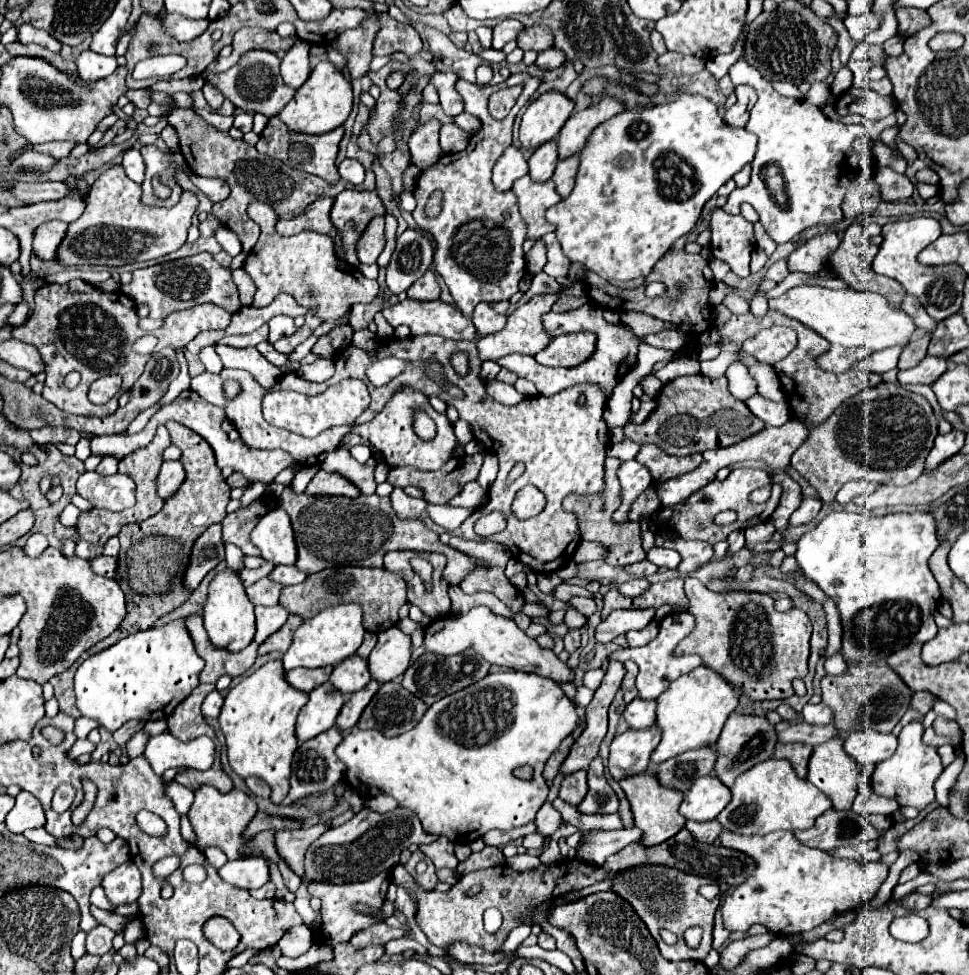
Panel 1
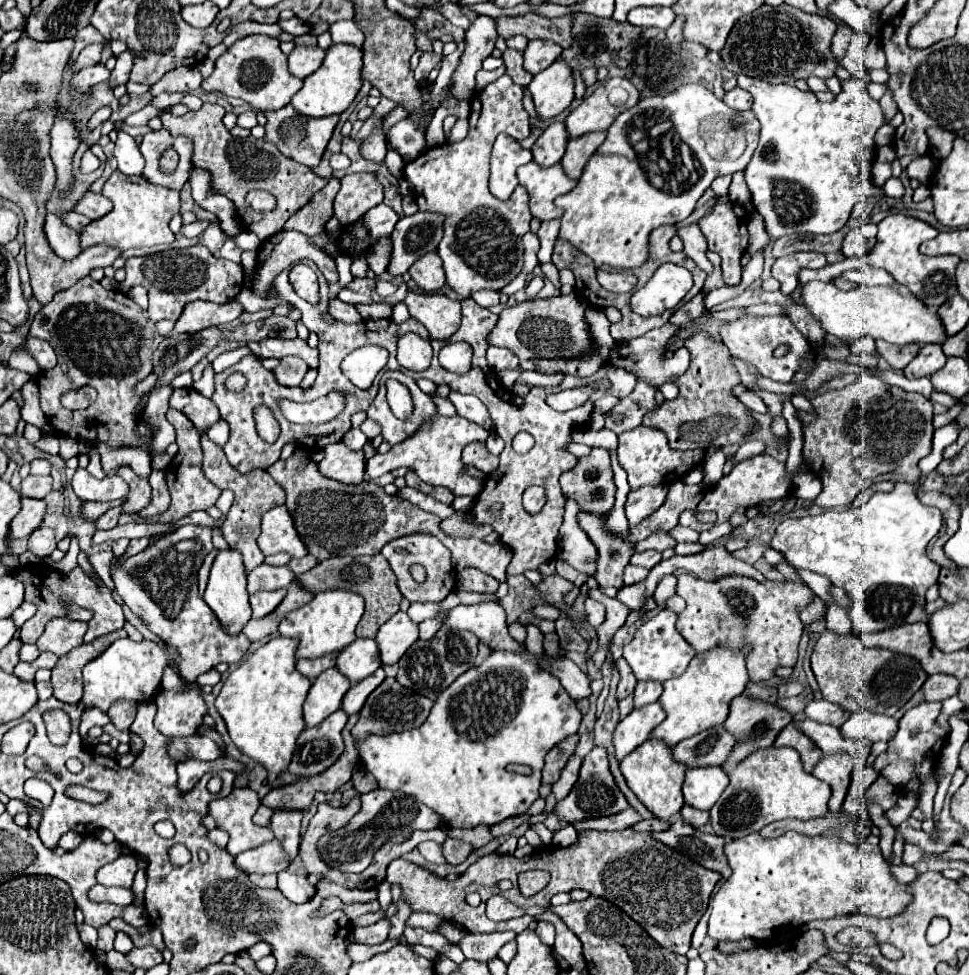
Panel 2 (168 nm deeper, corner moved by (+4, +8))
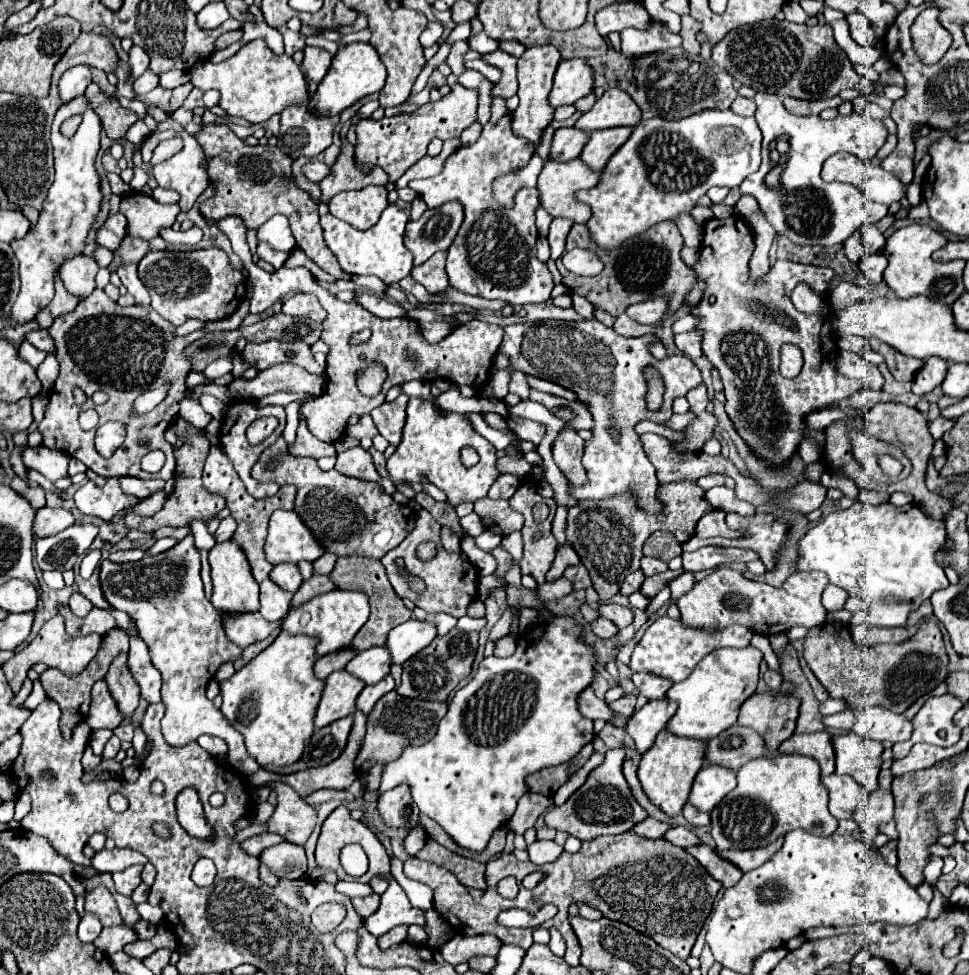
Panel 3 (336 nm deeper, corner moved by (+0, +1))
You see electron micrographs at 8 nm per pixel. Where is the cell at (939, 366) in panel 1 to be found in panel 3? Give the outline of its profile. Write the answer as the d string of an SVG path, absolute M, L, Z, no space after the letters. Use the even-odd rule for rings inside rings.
M928 358L922 366L922 370L916 374L914 378L914 384L912 384L912 392L916 396L922 396L922 394L928 394L932 392L936 386L940 386L944 382L948 374L948 362L942 360L942 358Z

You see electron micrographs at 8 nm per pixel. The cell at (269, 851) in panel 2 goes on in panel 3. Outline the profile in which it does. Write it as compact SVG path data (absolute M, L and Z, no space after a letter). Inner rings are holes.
M280 842L264 854L260 854L260 862L264 862L278 878L290 878L298 880L306 876L306 854L304 848L290 842Z

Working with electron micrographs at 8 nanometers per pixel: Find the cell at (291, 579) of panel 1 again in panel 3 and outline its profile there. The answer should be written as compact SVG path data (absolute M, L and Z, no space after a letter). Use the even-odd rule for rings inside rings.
M324 554L324 556L320 556L314 562L314 572L316 574L330 574L332 568L334 568L334 564L336 564L336 560L338 560L336 554Z

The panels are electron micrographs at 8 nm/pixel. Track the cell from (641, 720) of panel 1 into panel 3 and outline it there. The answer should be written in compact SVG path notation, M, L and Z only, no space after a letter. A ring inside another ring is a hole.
M634 672L632 674L632 682L636 684L638 692L642 696L646 696L648 700L660 700L660 698L664 698L668 688L672 686L670 678L662 678L662 676L650 674L650 672Z

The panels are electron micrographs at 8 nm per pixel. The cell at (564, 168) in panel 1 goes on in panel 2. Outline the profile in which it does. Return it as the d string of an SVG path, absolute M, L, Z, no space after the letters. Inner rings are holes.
M606 131L602 133L590 133L590 135L582 135L582 137L576 137L576 139L570 139L568 143L568 149L560 161L564 173L570 177L570 179L578 179L582 175L582 169L588 161L588 157L600 147L600 143L606 139Z

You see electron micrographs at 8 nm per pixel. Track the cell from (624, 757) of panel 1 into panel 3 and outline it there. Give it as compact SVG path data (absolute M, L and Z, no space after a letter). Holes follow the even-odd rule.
M662 698L662 700L650 700L646 702L644 708L634 712L634 716L626 724L626 732L636 742L636 748L640 750L640 754L654 744L658 732L668 724L676 708L678 706L672 700Z

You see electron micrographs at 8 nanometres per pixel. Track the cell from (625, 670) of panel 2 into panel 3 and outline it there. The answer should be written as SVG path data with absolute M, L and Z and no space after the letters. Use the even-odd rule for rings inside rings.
M626 694L624 698L620 698L620 700L610 704L610 708L614 712L618 712L618 714L622 714L626 718L630 718L634 714L634 706L636 706L636 696L630 696L630 694Z

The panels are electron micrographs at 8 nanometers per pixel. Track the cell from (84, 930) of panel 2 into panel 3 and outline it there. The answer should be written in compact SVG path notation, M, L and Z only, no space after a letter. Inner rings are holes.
M84 912L84 916L80 918L80 926L78 926L78 938L82 942L94 942L96 936L100 934L100 930L102 930L102 924L96 918L96 914Z

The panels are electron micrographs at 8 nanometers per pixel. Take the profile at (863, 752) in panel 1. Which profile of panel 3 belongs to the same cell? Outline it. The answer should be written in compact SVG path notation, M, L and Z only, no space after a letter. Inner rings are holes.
M872 706L872 708L864 708L856 716L856 724L852 732L878 742L884 742L884 740L904 742L912 734L912 722L904 714L896 714L892 710Z

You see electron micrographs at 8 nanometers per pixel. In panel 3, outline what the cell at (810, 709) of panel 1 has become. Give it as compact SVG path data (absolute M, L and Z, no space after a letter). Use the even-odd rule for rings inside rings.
M844 710L832 716L824 718L824 726L828 730L852 730L854 726L854 712L852 710Z

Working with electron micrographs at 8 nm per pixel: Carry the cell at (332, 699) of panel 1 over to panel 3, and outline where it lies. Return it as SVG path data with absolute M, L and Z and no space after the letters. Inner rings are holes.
M338 670L328 676L324 696L316 710L316 728L328 726L334 720L346 718L356 710L356 698L366 684L346 670Z

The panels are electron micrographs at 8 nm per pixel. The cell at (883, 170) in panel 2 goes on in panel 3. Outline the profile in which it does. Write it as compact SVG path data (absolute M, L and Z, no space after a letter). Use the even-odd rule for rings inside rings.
M834 154L824 162L822 178L826 182L844 182L856 186L868 200L890 206L906 196L906 186L888 174L882 166L866 164L864 160L850 154Z

